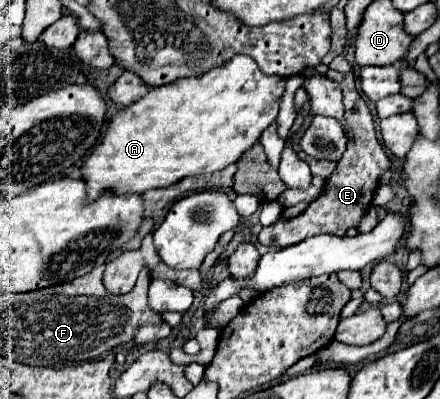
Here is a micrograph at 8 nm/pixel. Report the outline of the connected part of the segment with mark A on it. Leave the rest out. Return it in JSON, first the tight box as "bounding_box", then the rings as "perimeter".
{"bounding_box":[81,54,285,202],"perimeter":[[[239,54],[227,62],[227,66],[209,70],[199,78],[183,78],[171,86],[149,90],[143,98],[109,120],[99,146],[95,146],[91,156],[83,160],[81,178],[87,186],[87,202],[95,202],[105,194],[141,194],[151,188],[165,188],[185,176],[211,174],[237,162],[241,154],[259,140],[261,130],[277,118],[283,88],[285,78],[265,76],[253,58]]]}

